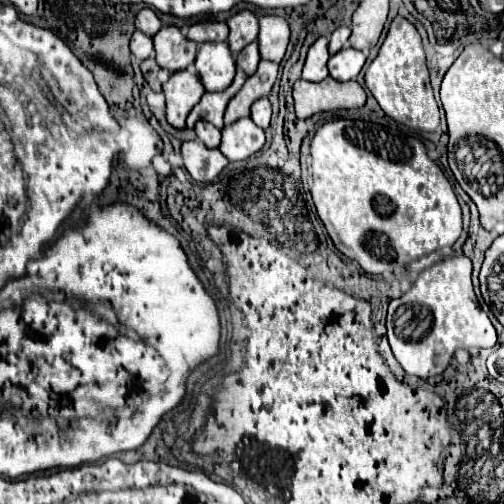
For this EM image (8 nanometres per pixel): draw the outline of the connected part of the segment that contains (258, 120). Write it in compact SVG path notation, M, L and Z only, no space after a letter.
M268 97L258 99L258 101L252 105L252 115L250 115L250 119L252 119L258 127L266 129L266 127L270 125L270 115L272 115L272 109L270 109Z

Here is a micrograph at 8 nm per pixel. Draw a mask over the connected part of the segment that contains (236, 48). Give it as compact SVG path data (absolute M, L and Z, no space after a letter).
M244 9L238 11L236 15L232 15L228 21L230 27L230 35L228 35L228 47L232 51L232 55L238 55L248 43L256 41L256 27L258 27L258 19L252 11Z

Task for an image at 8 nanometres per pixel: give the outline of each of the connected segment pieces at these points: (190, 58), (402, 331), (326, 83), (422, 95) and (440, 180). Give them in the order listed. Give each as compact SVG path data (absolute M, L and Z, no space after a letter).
M162 27L154 37L156 63L168 71L184 71L194 63L196 43L188 43L178 27Z
M464 255L426 267L414 285L388 305L388 341L402 369L416 377L440 375L456 349L494 347L496 329L472 289L472 261Z
M326 77L320 83L310 83L304 79L294 83L294 107L298 119L308 119L322 111L364 107L364 103L366 93L356 81L340 83Z
M396 15L390 23L388 35L376 55L376 59L370 63L366 75L364 75L366 87L382 107L382 111L392 117L394 121L420 129L420 131L436 131L440 123L438 115L438 105L432 95L432 85L428 79L428 69L426 69L426 57L422 49L420 35L416 27Z
M336 119L336 121L328 121L324 123L314 139L312 139L312 147L310 147L310 155L312 155L312 187L310 187L310 195L312 195L312 201L316 205L316 211L318 211L318 217L322 219L328 235L332 237L334 245L338 247L340 253L344 253L346 257L354 259L360 263L360 267L366 271L366 273L378 273L382 267L386 269L386 257L390 255L398 265L408 265L436 249L442 249L446 245L454 245L456 239L460 237L462 233L462 209L460 209L460 203L456 199L456 193L450 185L450 181L444 177L442 169L426 155L426 147L420 139L412 137L412 135L406 135L404 131L398 131L398 129L388 129L386 125L378 125L378 123L370 123L370 121L360 121L360 119Z

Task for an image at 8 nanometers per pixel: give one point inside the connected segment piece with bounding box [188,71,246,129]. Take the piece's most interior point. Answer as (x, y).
(211, 108)

